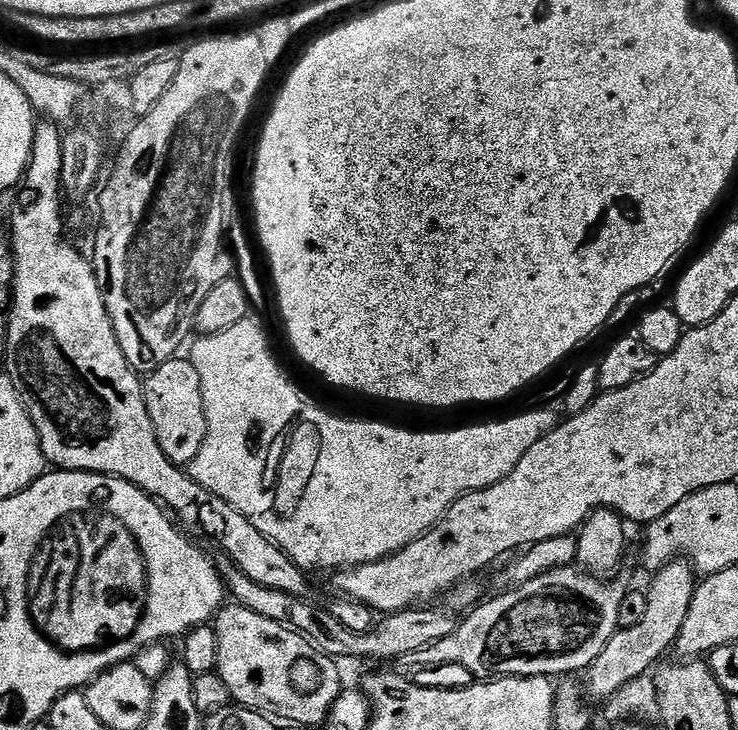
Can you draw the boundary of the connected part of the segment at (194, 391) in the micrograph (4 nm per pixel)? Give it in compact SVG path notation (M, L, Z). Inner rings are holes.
M173 358L167 360L158 370L147 373L143 381L146 410L150 410L150 422L154 422L154 434L158 438L158 446L177 466L191 465L192 459L202 450L206 438L206 410L202 402L202 382L198 382L198 370L194 370L191 359Z

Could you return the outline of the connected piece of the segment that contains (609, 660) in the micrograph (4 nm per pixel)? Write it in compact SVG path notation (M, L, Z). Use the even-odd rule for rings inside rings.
M681 558L670 561L665 568L655 569L653 576L656 577L653 578L652 585L646 588L648 601L642 622L633 628L620 628L615 632L610 642L606 642L606 650L602 650L602 654L598 654L598 658L586 669L588 692L596 700L607 702L626 682L651 673L661 663L660 655L675 645L686 622L686 614L690 611L690 602L698 583L696 569L687 559Z

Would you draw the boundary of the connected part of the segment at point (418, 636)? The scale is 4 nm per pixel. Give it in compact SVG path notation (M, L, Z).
M225 563L222 568L222 583L227 595L237 605L249 608L255 614L276 622L286 630L301 635L316 651L328 657L340 656L369 656L372 660L401 660L403 661L412 652L422 650L434 642L442 642L442 638L450 638L450 634L458 623L457 617L443 612L440 608L432 606L417 606L408 608L404 612L394 612L383 617L384 620L375 625L370 632L351 632L342 626L327 611L315 612L307 603L307 599L282 594L282 590L266 590L266 586L258 586L250 582L244 574L234 565Z

